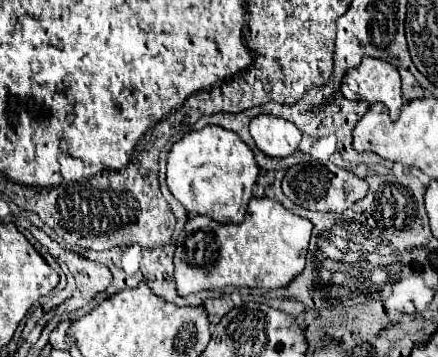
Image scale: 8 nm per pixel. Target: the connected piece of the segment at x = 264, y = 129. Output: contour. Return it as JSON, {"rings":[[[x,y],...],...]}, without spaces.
{"rings":[[[260,114],[250,122],[250,134],[266,156],[290,156],[302,138],[302,132],[288,120],[272,114]]]}

